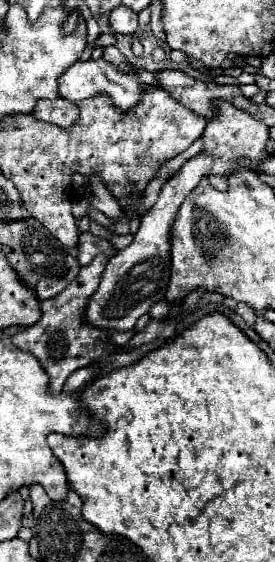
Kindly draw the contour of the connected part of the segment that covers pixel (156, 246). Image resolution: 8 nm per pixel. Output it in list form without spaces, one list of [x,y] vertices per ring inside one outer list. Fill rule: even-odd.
[[[204,151],[188,159],[180,171],[176,171],[162,187],[160,197],[142,219],[140,219],[140,229],[134,235],[134,241],[120,253],[116,253],[102,275],[98,291],[92,295],[88,307],[86,307],[86,319],[90,325],[100,327],[100,329],[116,329],[116,331],[128,331],[136,325],[136,321],[150,311],[150,307],[158,301],[164,299],[168,281],[170,281],[170,233],[172,233],[172,221],[176,219],[176,213],[184,201],[184,197],[196,189],[202,177],[210,177],[212,171],[212,157]],[[120,259],[126,271],[120,275]]]

